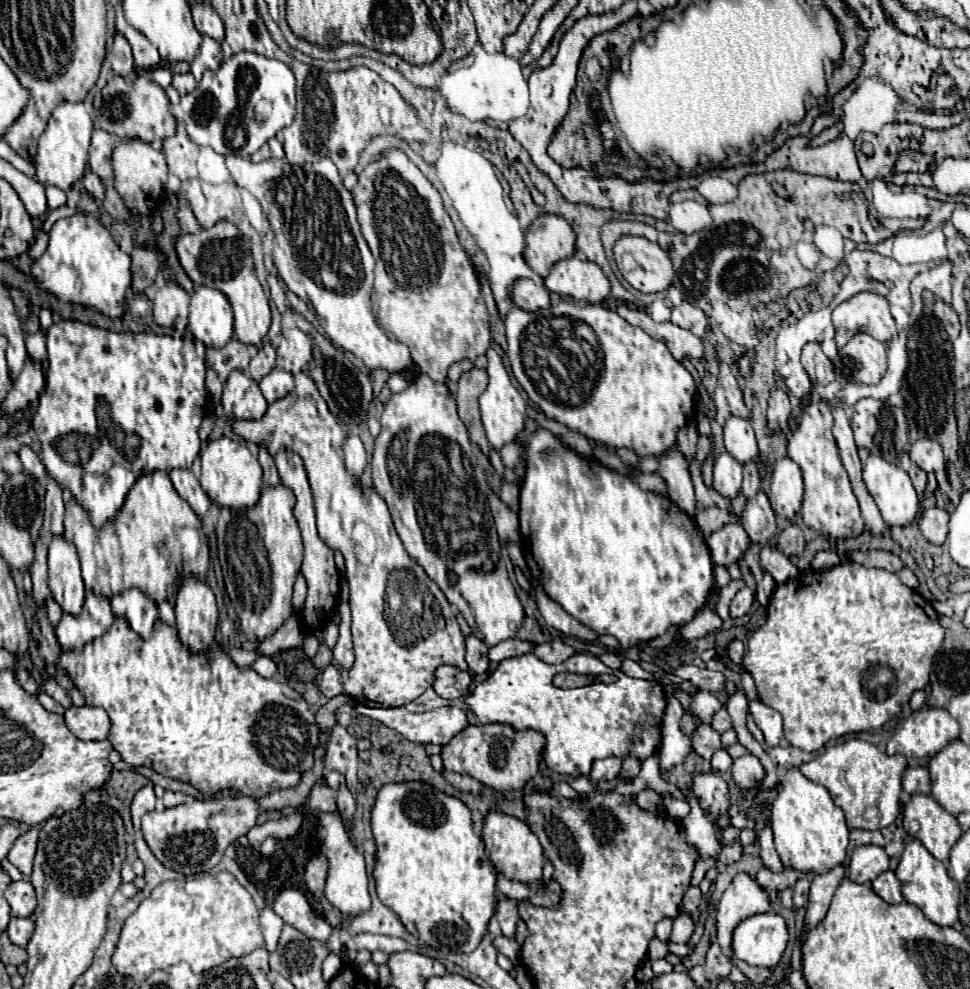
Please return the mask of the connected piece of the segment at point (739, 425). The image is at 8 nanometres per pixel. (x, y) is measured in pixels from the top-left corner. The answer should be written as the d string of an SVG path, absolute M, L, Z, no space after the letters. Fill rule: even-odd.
M729 417L723 427L723 439L725 449L739 461L747 463L757 457L757 441L753 435L753 427L747 419L741 417Z

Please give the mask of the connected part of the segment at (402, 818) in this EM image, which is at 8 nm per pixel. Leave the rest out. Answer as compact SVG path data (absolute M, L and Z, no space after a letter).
M427 783L383 785L371 811L371 827L377 845L377 895L397 913L405 927L415 927L417 935L433 949L441 943L459 943L463 953L471 953L483 941L497 905L497 877L489 853L471 825L471 811L455 797L449 797Z

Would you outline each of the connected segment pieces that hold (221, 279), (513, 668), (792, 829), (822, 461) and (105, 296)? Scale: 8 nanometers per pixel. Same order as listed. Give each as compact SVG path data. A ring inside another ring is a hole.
M219 221L211 229L203 229L199 235L181 235L175 245L185 273L197 285L219 289L227 295L235 313L235 335L241 343L259 345L271 325L269 299L263 293L261 283L255 277L253 261L249 255L249 239L229 221Z
M580 652L569 661L563 661L561 665L547 665L541 659L537 659L533 653L505 659L499 663L499 667L483 681L479 683L473 693L465 697L465 703L469 709L477 715L481 723L507 723L517 729L537 729L545 735L545 763L555 773L567 773L567 775L589 775L591 763L595 759L603 757L627 757L635 755L639 759L647 759L651 753L659 749L659 737L661 737L661 719L665 711L665 691L659 681L643 681L627 677L621 671L613 671L607 665L599 661L599 657L589 652ZM561 671L581 671L587 675L599 675L599 673L615 673L617 681L611 685L587 685L581 689L557 689L551 681L555 673Z
M797 767L785 771L779 781L777 797L771 803L771 825L777 853L783 865L805 873L825 873L833 865L843 863L849 843L849 829L843 811L833 803L829 791L801 775Z
M823 401L809 403L803 407L801 425L789 439L787 457L801 467L803 481L805 481L801 517L803 517L803 523L811 527L813 531L817 531L819 535L857 537L865 531L865 521L861 517L859 501L851 489L849 475L841 463L831 427L833 427L833 417L831 417L829 405Z
M77 213L59 219L49 231L49 247L41 259L33 263L33 279L61 301L81 303L109 317L121 317L125 311L125 291L131 285L131 259L125 255L115 237L99 219Z

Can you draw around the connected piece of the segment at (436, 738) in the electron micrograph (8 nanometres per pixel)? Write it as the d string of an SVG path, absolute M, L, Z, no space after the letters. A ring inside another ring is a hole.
M357 705L355 707L357 713L373 717L385 725L389 725L391 729L397 729L397 733L401 733L405 739L413 741L413 743L435 743L435 745L447 745L457 733L461 733L469 723L465 717L465 711L459 707L439 707L439 709L431 709L425 713L409 713L405 707L389 707L389 709L373 709L373 707L365 707L365 705Z

